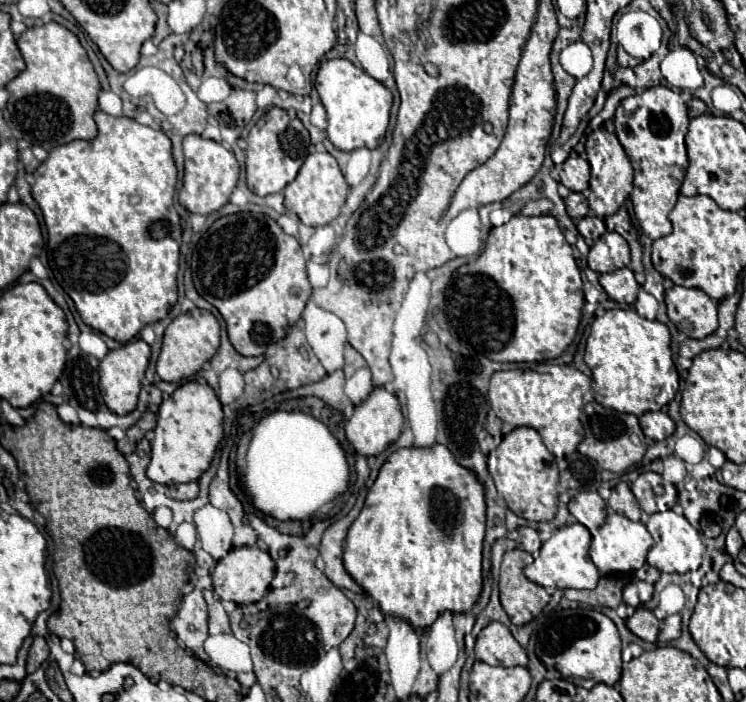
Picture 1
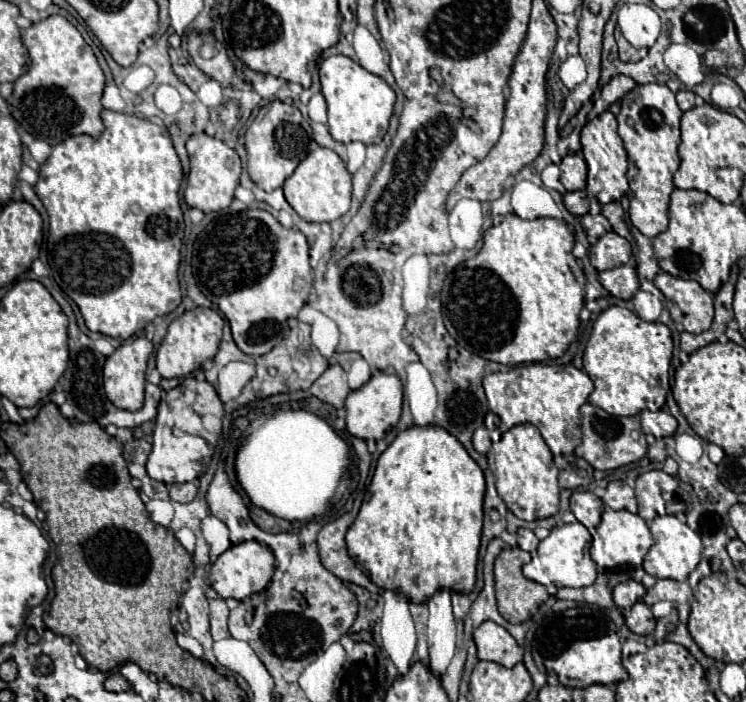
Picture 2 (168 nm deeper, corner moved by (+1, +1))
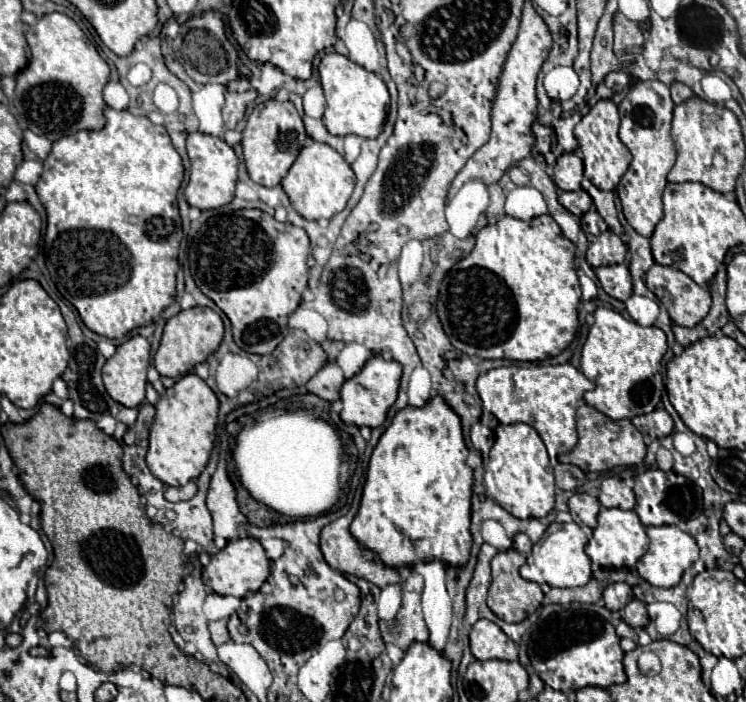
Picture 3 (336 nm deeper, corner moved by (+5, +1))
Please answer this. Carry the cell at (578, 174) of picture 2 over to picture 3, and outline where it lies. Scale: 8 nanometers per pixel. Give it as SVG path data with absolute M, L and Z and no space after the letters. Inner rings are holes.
M563 154L557 158L553 182L561 190L579 190L583 180L583 160L577 154Z

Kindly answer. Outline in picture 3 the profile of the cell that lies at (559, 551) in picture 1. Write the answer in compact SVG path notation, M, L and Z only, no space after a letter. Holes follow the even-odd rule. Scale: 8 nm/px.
M553 522L543 536L533 544L532 552L520 569L520 575L527 581L539 585L548 584L555 588L577 588L585 586L591 580L591 560L585 554L587 536L575 522L557 524Z

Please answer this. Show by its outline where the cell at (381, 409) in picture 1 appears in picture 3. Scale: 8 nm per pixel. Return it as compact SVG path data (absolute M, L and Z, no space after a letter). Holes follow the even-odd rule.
M381 354L371 356L353 378L345 380L341 388L341 400L343 400L341 420L345 424L355 426L369 426L369 428L381 426L387 418L387 410L397 398L399 378L401 378L401 364L397 360L385 360Z

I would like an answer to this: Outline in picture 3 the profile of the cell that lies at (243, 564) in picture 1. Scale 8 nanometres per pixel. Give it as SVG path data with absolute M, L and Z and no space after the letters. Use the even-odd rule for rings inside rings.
M257 538L229 540L223 550L211 556L209 566L203 570L203 580L217 594L231 594L243 598L247 592L257 592L261 588L261 584L269 576L269 564L271 562L265 554L265 548Z

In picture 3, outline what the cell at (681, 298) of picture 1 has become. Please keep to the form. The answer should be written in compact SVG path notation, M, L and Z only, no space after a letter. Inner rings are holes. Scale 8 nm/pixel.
M653 264L645 274L645 284L665 304L671 320L679 326L697 326L711 308L709 290L695 284L677 268Z

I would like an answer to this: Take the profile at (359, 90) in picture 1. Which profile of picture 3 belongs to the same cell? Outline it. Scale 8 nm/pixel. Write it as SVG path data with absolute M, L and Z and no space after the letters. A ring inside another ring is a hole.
M337 52L325 54L319 64L321 86L325 90L327 108L323 114L325 128L335 136L363 136L363 138L377 138L383 130L387 106L389 106L389 92L381 76L367 72L363 66L351 62L347 56Z

